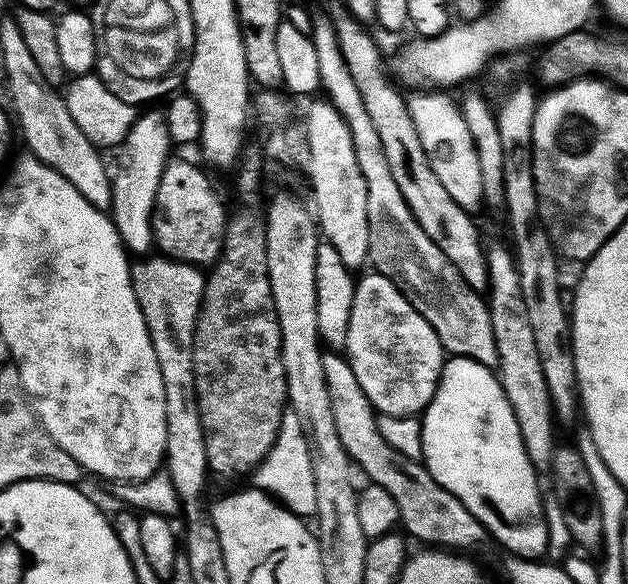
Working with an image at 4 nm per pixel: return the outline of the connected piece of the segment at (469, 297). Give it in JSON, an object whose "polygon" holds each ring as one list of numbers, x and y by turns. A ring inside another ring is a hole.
{"polygon":[[317,20,313,24,310,38,317,49,323,92,328,92,327,100,350,127,354,155,358,159,362,179,366,179,366,223,370,231,368,261,371,268,393,281,408,302,426,319,426,323,434,327,445,354,469,357,479,365,495,367,498,363,498,347,494,347,494,331,487,300,475,293,466,279,462,279,454,263,450,263,450,259,442,255,438,243,434,243,434,239,422,231,406,199,402,199,402,191,398,191,398,183,394,183,394,175,390,175,378,131,374,131,374,123,370,123,370,115,366,115,362,95,358,95,358,87,354,87,346,59,342,59,335,28,327,20,324,21]]}

